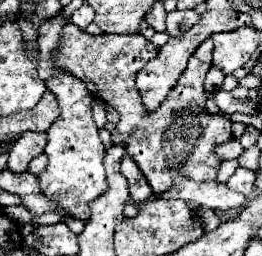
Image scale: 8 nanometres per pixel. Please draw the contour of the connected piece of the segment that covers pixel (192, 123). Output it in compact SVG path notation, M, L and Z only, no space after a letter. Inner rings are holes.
M66 22L60 30L58 50L52 54L52 60L58 68L80 78L92 96L102 98L106 104L118 110L120 121L111 133L113 145L124 147L125 153L132 156L144 172L154 194L160 194L172 186L176 174L190 176L198 182L216 180L222 160L216 156L214 150L216 146L232 140L230 116L210 114L206 110L208 98L204 90L204 76L212 66L212 48L212 38L198 46L194 56L190 56L188 68L178 80L176 88L168 94L166 102L150 116L146 116L146 110L142 108L142 98L134 88L134 78L142 69L142 64L158 54L158 48L142 34L90 36L72 22ZM172 128L174 134L166 134Z

